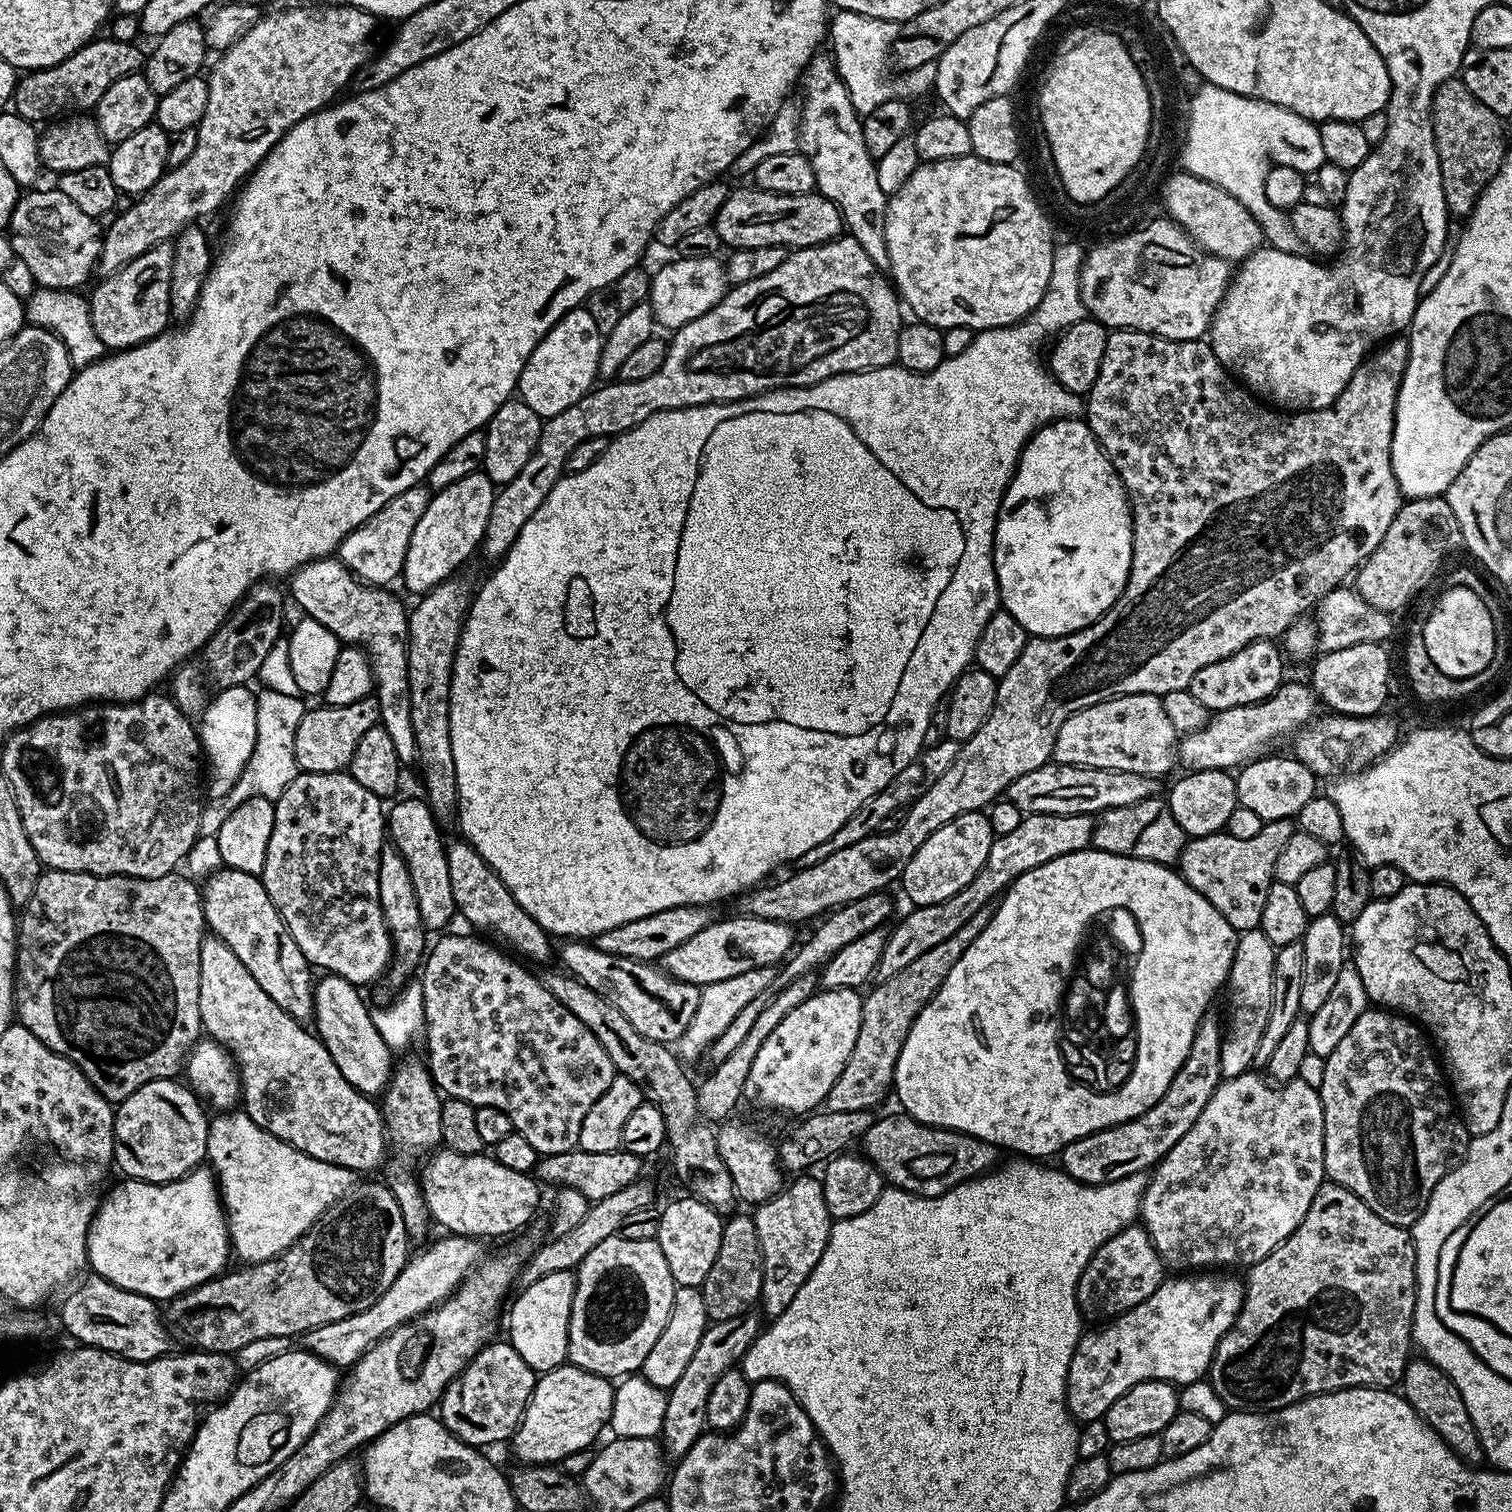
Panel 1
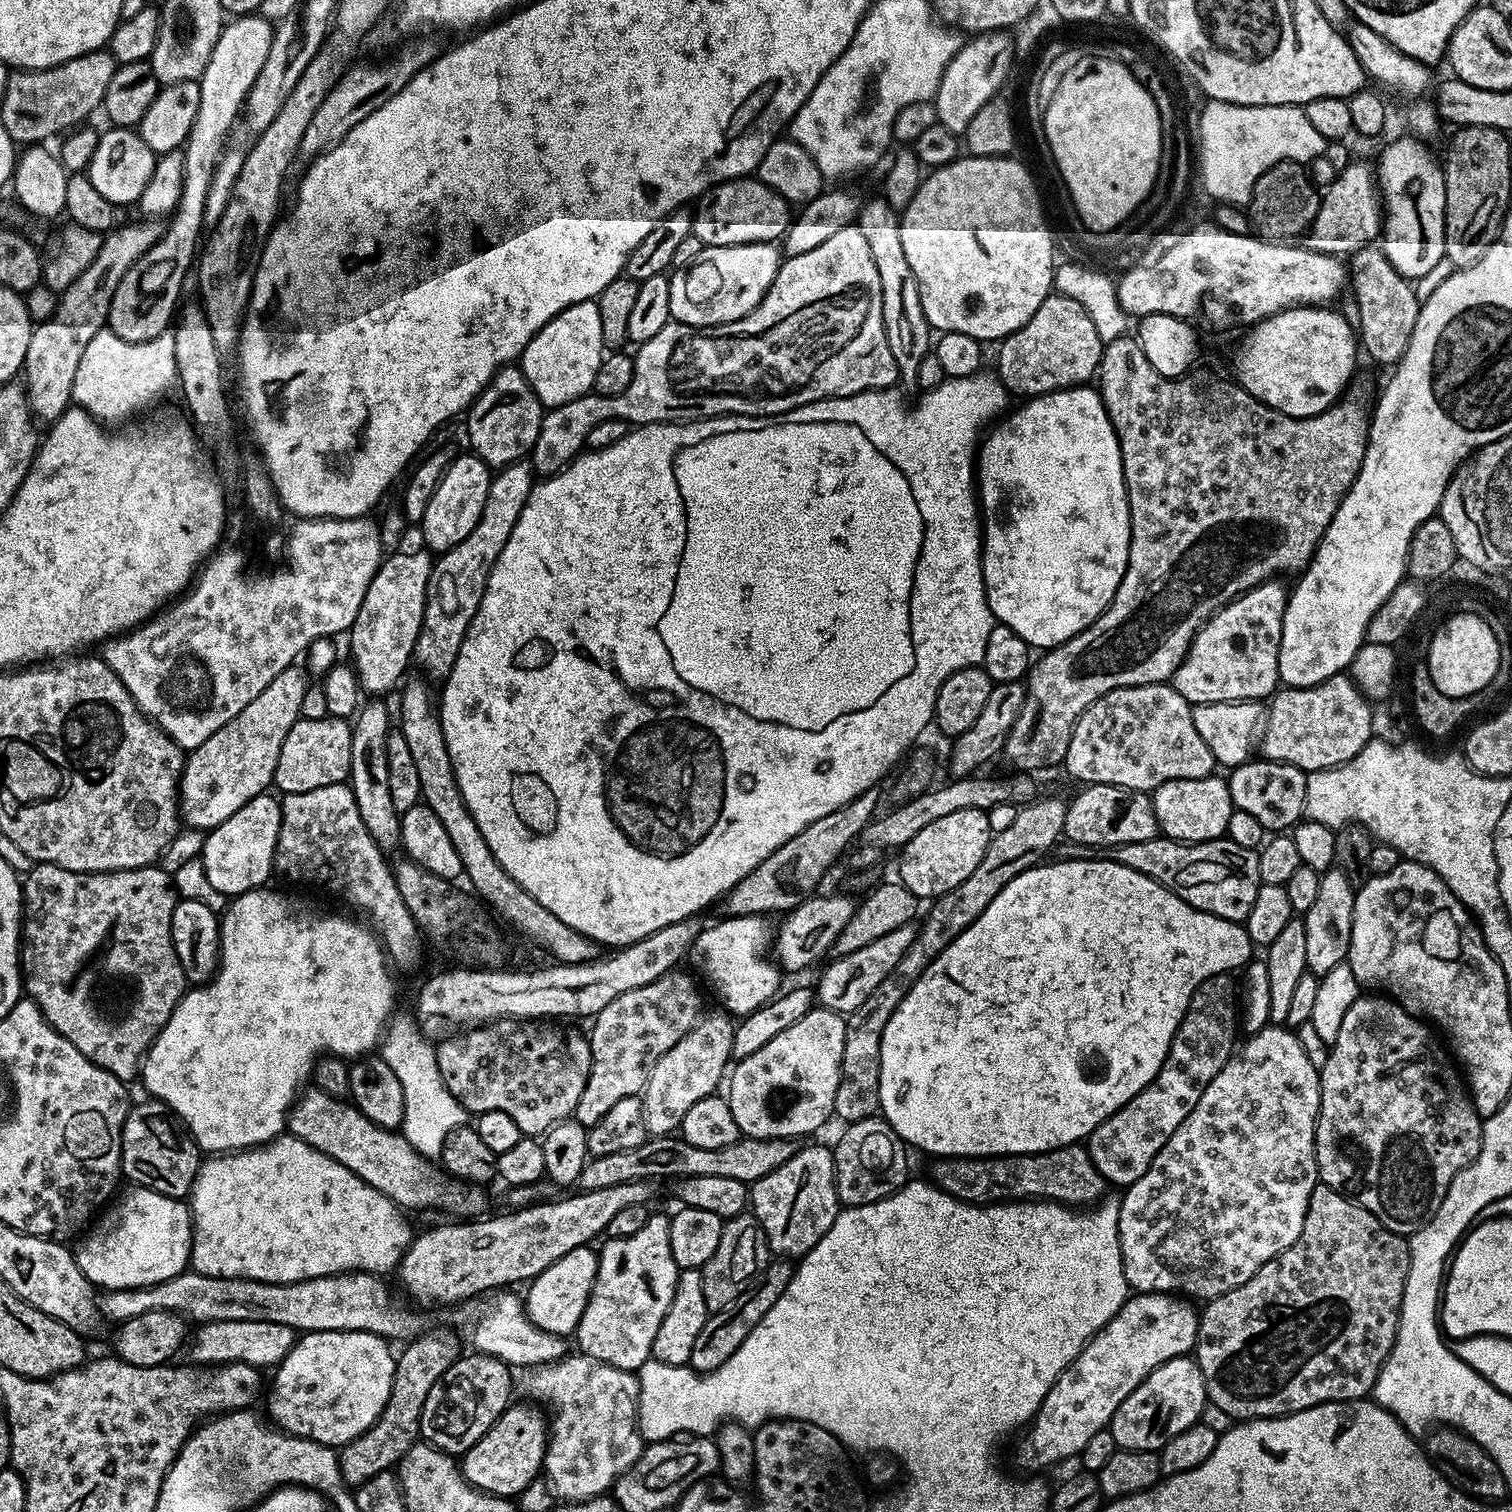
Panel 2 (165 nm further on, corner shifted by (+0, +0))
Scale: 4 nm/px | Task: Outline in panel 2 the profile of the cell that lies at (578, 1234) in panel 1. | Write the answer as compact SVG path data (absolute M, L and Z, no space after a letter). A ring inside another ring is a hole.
M428 1332L415 1337L404 1353L396 1356L390 1398L382 1414L358 1438L339 1449L340 1473L345 1484L355 1486L368 1482L374 1474L395 1469L400 1459L421 1439L420 1419L426 1394L444 1377L446 1370L461 1355L462 1349L452 1332Z

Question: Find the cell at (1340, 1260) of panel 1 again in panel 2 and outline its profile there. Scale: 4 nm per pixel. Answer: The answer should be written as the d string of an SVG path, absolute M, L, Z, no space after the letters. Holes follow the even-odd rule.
M1317 1183L1316 1189L1308 1199L1306 1218L1302 1222L1302 1234L1286 1250L1282 1250L1270 1262L1266 1262L1242 1286L1230 1290L1221 1296L1207 1301L1199 1313L1200 1325L1196 1335L1194 1359L1204 1375L1204 1385L1208 1391L1208 1400L1214 1406L1226 1410L1237 1421L1288 1416L1292 1412L1301 1412L1319 1404L1329 1404L1343 1400L1362 1400L1371 1393L1380 1367L1386 1362L1390 1350L1396 1341L1396 1328L1400 1324L1400 1307L1404 1301L1406 1282L1412 1265L1412 1249L1409 1241L1394 1230L1386 1230L1370 1210L1366 1210L1355 1200L1335 1192L1328 1184Z

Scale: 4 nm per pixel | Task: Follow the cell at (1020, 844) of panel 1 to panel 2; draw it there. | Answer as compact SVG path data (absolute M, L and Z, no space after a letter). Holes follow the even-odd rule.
M915 923L898 926L898 930L870 942L870 946L862 946L862 950L854 950L854 954L836 956L833 964L821 974L820 981L814 984L815 1003L821 1008L829 1008L841 1014L858 1010L858 1006L862 1006L862 1002L866 1002L866 998L870 998L874 989L885 980L886 974L898 966L902 954L910 950L917 931Z

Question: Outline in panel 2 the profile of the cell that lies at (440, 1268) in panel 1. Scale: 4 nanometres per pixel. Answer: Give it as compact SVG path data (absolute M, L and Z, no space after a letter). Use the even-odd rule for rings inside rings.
M631 1180L618 1186L606 1186L602 1190L576 1190L573 1196L561 1195L530 1204L526 1208L505 1211L505 1216L492 1216L489 1220L476 1218L473 1224L440 1224L437 1228L428 1228L409 1244L400 1259L398 1275L405 1290L420 1304L456 1304L459 1300L471 1301L493 1290L516 1286L512 1284L523 1285L535 1280L542 1270L558 1262L562 1254L570 1254L570 1250L591 1245L596 1235L606 1232L614 1214L620 1213L626 1206L651 1205L651 1200L656 1196L656 1186L651 1180Z

